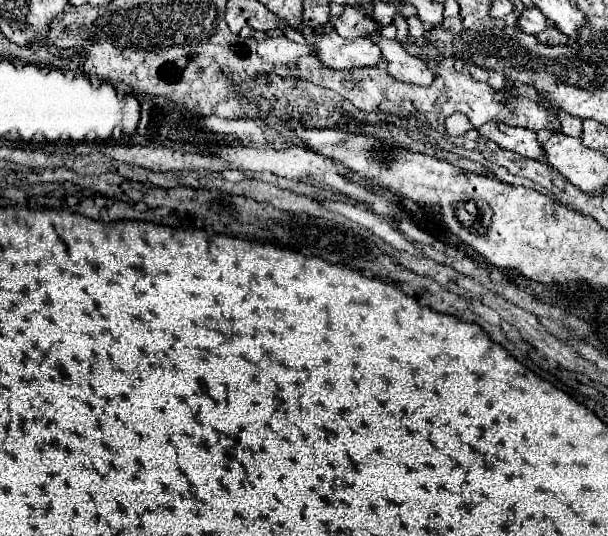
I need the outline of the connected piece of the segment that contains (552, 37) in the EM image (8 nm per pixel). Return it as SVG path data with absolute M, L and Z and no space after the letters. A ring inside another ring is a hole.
M549 22L549 28L539 34L539 40L541 40L541 44L567 44L567 36L563 32L559 32L555 28L555 24L551 24L551 22Z

